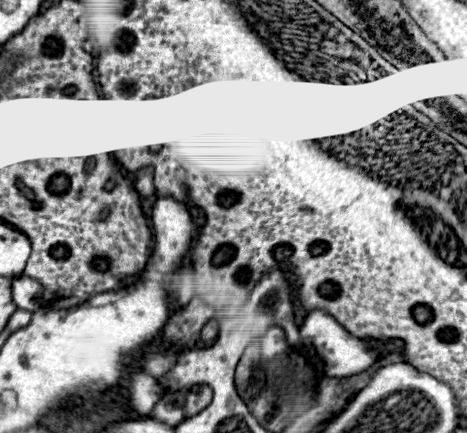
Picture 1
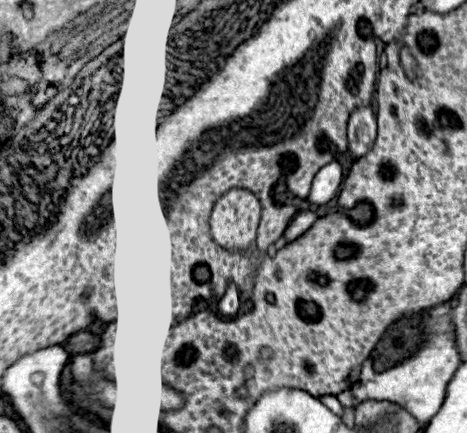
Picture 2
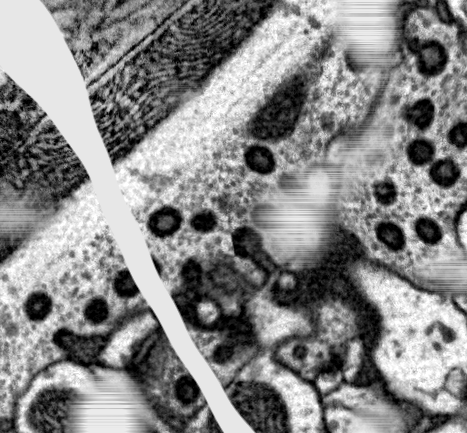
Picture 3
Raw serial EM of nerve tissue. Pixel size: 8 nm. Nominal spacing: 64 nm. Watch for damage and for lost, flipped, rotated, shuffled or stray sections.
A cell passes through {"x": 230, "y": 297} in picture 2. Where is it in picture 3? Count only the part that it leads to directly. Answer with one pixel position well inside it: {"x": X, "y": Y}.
{"x": 203, "y": 313}

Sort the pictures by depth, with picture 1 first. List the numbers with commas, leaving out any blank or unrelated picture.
1, 3, 2

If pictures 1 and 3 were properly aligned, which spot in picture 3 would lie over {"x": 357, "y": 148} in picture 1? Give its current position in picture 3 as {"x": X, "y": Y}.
{"x": 136, "y": 119}

